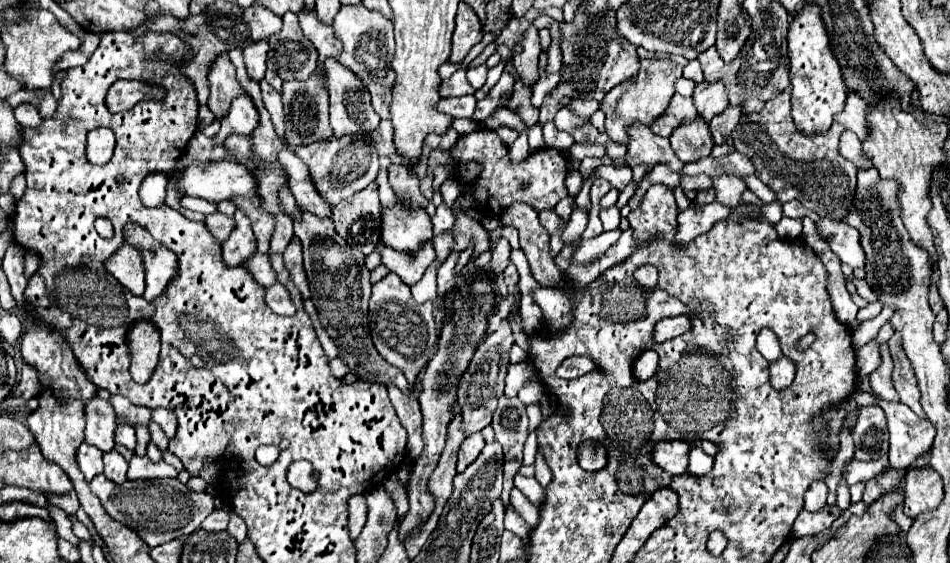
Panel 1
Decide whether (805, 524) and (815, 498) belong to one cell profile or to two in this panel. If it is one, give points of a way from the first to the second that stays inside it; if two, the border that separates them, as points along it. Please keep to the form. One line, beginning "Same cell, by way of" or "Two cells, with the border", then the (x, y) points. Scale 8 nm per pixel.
Two cells, with the border (804, 509), (811, 512), (816, 512), (822, 510), (827, 505)

